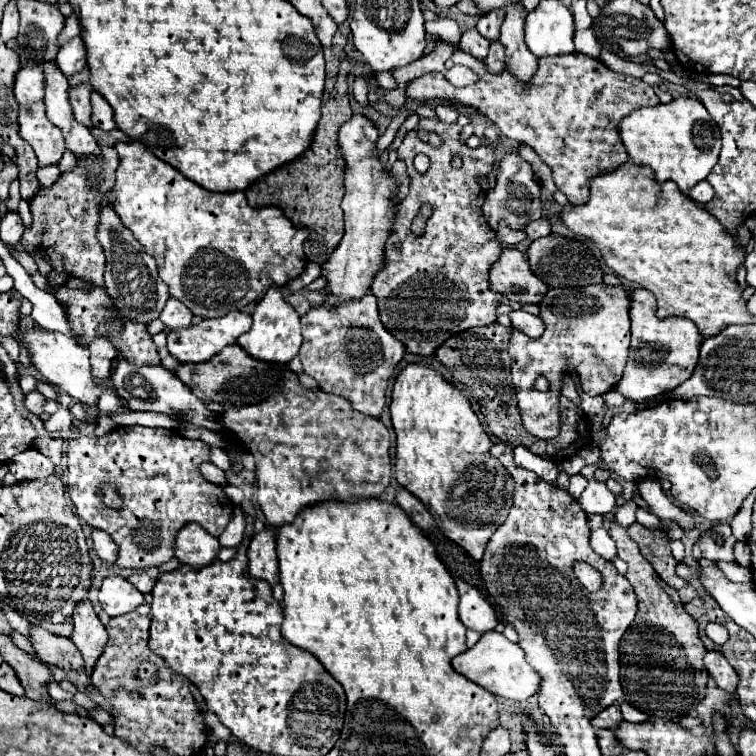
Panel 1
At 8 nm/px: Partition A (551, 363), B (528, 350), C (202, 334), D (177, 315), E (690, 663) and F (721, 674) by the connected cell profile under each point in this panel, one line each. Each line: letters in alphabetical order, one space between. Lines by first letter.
A B
C
D
E
F

